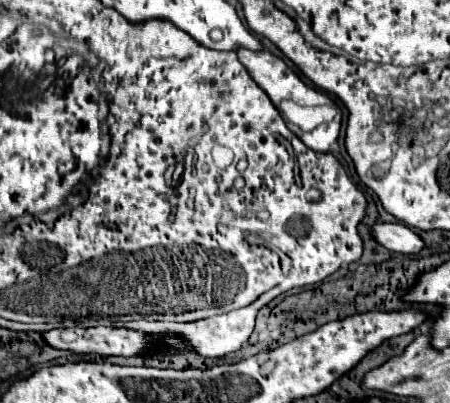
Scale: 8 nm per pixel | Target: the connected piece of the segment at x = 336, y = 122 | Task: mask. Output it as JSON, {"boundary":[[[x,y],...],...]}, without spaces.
{"boundary":[[[341,116],[333,118],[333,122],[329,122],[329,124],[325,124],[325,126],[317,126],[313,132],[303,132],[303,130],[299,130],[299,126],[291,124],[289,120],[285,120],[285,124],[287,124],[287,128],[289,128],[305,146],[309,146],[311,150],[315,150],[315,152],[329,152],[331,146],[333,146],[333,144],[337,142],[337,138],[339,138]]]}

